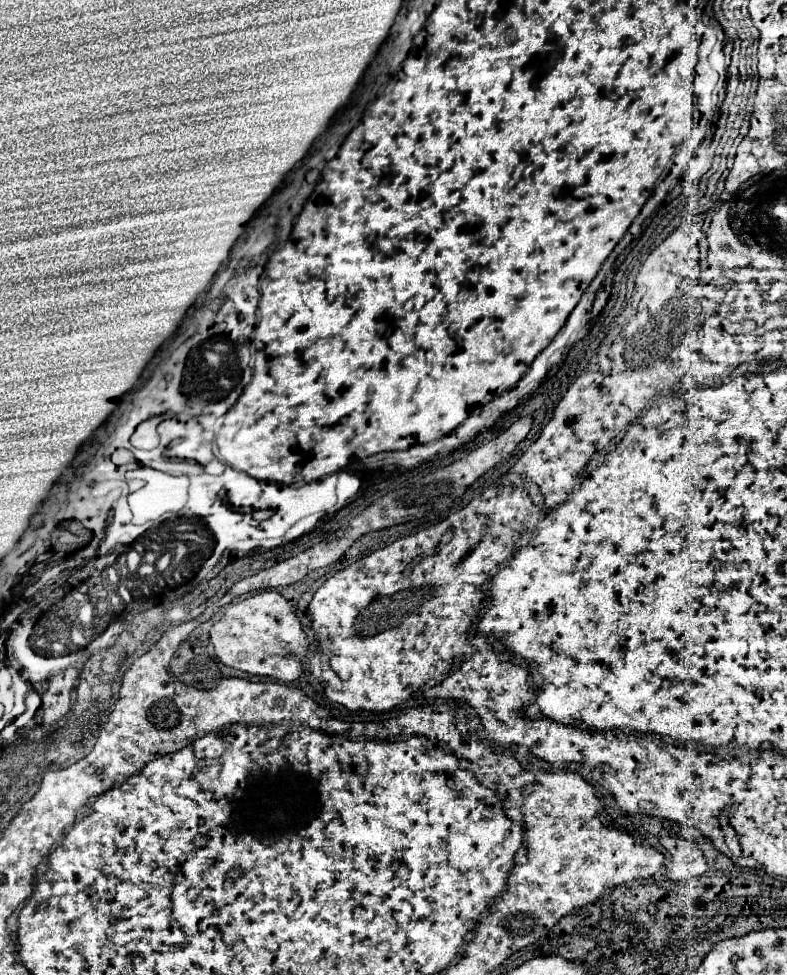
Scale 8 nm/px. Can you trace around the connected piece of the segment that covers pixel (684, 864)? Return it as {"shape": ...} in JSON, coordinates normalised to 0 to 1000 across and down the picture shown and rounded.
{"shape":[[[845,858],[837,865],[853,877],[853,887],[848,893],[848,899],[853,904],[875,904],[898,893],[896,879],[883,865],[858,858]]]}

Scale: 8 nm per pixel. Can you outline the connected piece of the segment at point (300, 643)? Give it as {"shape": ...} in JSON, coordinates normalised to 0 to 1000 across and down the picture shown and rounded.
{"shape":[[[334,606],[309,616],[294,618],[283,633],[268,643],[268,659],[273,672],[296,686],[316,692],[339,692],[352,698],[370,701],[382,692],[382,680],[390,672],[390,651],[370,618],[352,606]]]}

